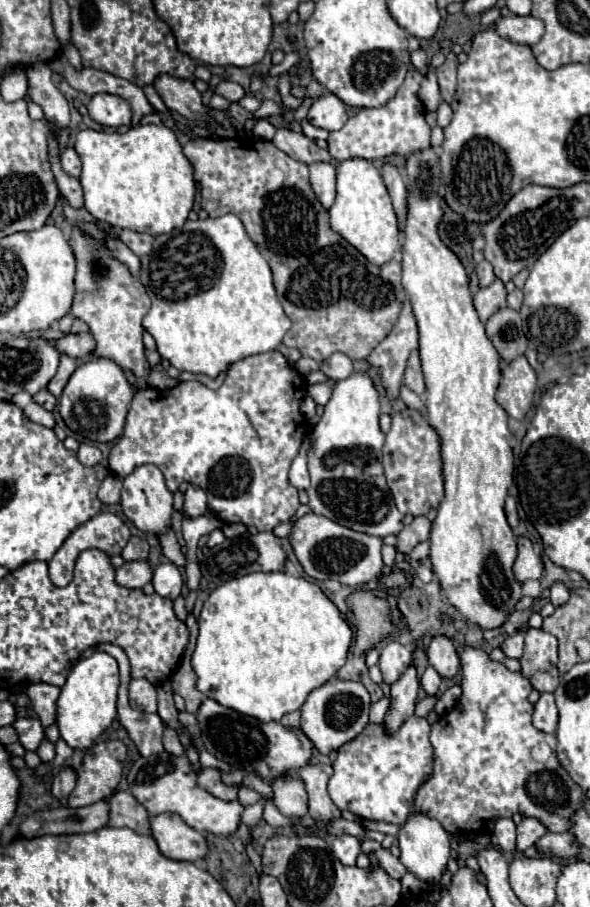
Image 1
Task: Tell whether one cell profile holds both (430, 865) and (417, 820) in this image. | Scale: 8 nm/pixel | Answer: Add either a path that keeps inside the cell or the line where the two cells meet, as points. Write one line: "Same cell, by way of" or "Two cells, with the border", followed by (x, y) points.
Same cell, by way of (424, 860)

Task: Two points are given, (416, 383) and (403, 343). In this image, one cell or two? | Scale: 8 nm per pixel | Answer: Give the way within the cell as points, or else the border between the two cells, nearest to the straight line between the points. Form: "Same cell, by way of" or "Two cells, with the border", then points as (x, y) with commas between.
Two cells, with the border (403, 384), (403, 376), (407, 367), (409, 356), (411, 355), (412, 351), (418, 349)

